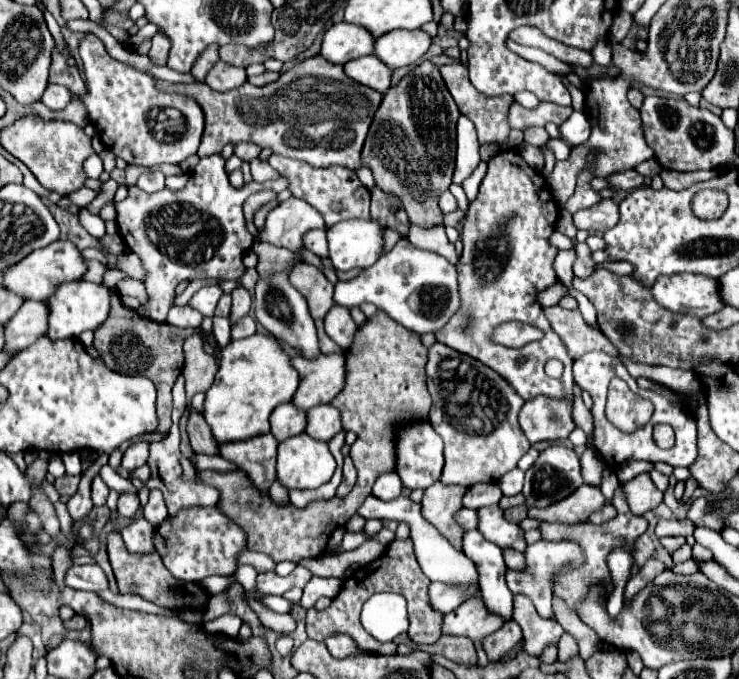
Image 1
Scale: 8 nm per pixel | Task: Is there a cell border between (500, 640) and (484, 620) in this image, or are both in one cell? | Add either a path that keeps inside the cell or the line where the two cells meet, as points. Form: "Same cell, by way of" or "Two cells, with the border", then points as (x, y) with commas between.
Two cells, with the border (490, 662), (487, 653), (482, 648), (483, 639), (487, 635), (498, 631), (506, 621)

